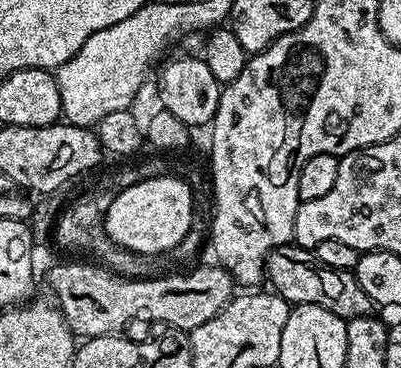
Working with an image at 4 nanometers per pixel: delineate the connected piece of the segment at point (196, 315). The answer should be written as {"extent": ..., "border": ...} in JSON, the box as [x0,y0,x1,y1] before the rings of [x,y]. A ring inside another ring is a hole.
{"extent":[49,259,235,338],"border":[[[69,259],[62,265],[53,265],[49,269],[49,289],[54,293],[55,304],[61,310],[67,327],[74,338],[107,337],[120,334],[132,321],[162,321],[165,325],[177,329],[173,331],[191,331],[207,319],[211,319],[235,296],[235,282],[231,274],[216,263],[205,265],[202,269],[190,268],[188,271],[174,271],[165,277],[151,279],[127,279],[115,275],[101,265],[85,259]]]}

